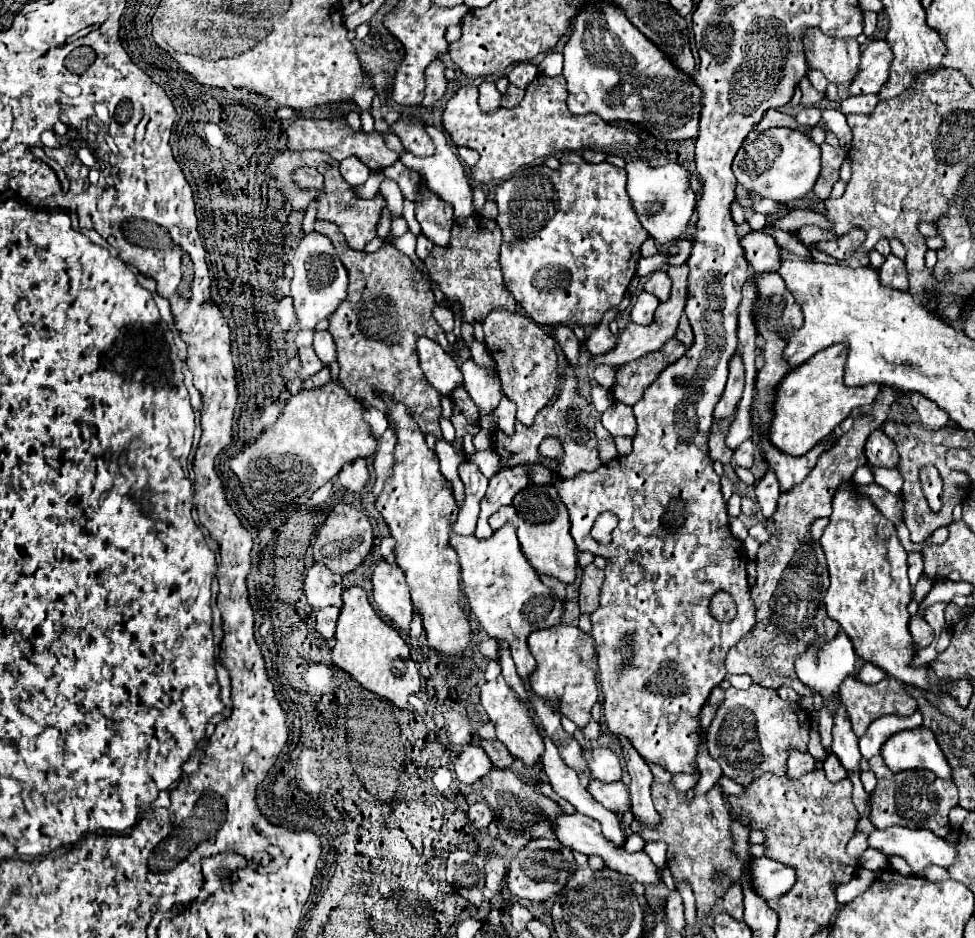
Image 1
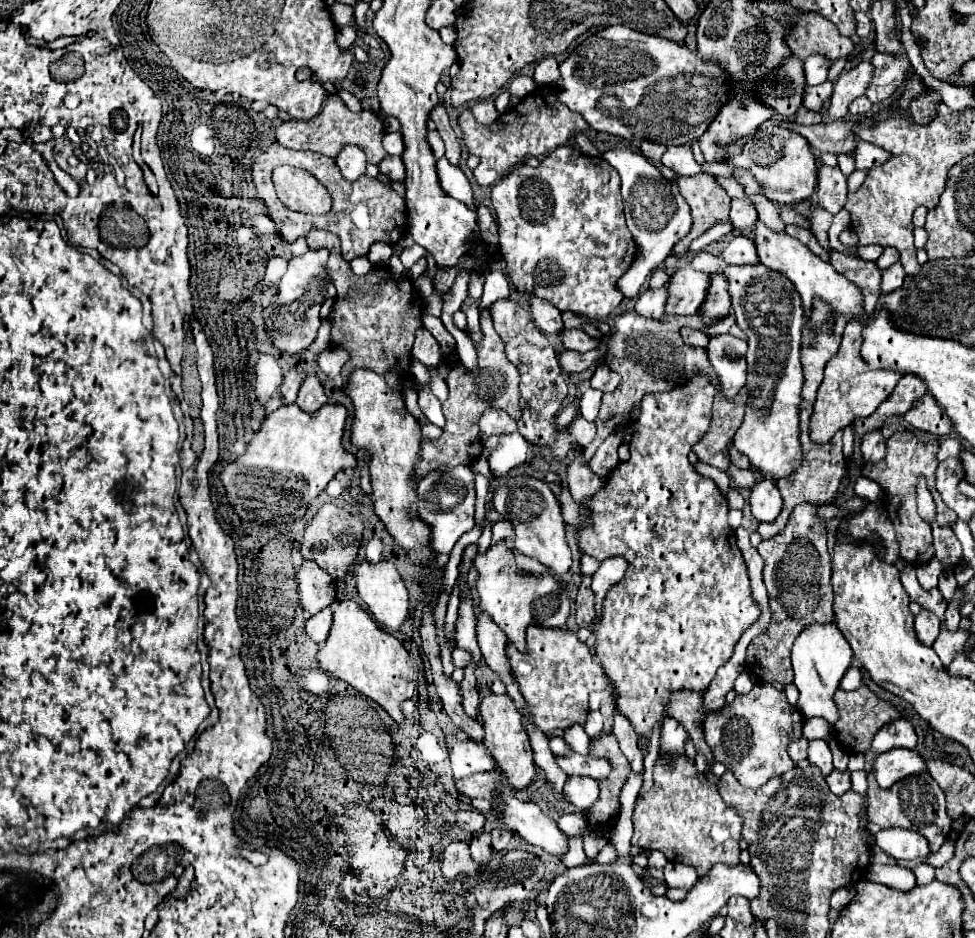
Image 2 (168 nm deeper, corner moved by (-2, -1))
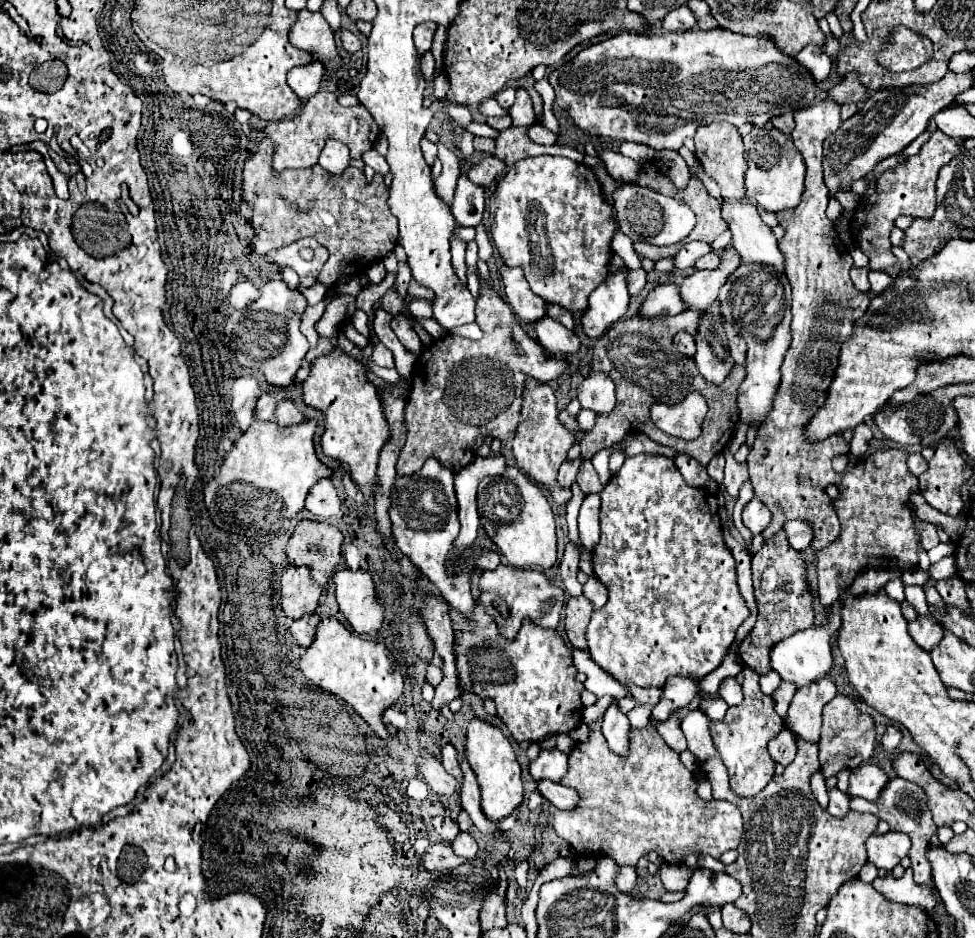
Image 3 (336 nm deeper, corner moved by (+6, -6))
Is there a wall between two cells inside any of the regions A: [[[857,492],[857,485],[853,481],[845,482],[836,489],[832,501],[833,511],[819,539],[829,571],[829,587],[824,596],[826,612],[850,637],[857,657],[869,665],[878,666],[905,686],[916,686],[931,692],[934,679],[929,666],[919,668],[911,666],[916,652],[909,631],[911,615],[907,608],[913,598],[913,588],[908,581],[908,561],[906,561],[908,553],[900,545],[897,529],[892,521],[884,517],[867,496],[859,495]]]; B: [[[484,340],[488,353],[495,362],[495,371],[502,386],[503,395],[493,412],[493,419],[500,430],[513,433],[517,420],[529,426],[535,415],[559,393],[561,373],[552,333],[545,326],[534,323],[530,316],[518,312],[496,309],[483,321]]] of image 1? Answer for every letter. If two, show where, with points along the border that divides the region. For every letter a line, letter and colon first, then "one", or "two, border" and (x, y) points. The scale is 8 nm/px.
A: one
B: two, border (503, 394), (515, 403), (515, 417), (517, 419)

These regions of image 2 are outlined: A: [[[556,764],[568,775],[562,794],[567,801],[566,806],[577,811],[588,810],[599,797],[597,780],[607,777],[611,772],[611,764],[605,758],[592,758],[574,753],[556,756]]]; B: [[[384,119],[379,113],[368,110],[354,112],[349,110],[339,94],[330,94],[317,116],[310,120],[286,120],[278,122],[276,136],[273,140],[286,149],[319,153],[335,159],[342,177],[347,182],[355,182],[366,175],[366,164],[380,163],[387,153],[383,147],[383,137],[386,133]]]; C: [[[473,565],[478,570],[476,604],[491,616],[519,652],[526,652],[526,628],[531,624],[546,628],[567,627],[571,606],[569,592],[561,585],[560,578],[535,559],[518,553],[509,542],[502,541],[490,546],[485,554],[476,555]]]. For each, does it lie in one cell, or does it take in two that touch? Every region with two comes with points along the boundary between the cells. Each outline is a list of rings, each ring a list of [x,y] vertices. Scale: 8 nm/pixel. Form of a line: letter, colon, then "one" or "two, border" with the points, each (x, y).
A: two, border (568, 776), (582, 775), (596, 780)
B: two, border (335, 158), (337, 152), (346, 143), (352, 143), (362, 150), (367, 161)
C: two, border (511, 548), (514, 562), (519, 568), (531, 573), (549, 573)

